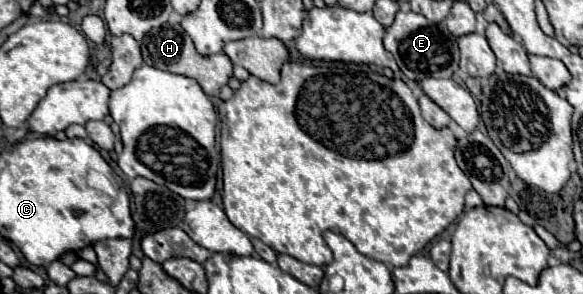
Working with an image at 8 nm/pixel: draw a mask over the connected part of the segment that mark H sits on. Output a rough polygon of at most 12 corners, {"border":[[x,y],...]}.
{"border":[[179,23],[141,41],[151,67],[195,79],[219,95],[233,75],[225,53],[199,55]]}

